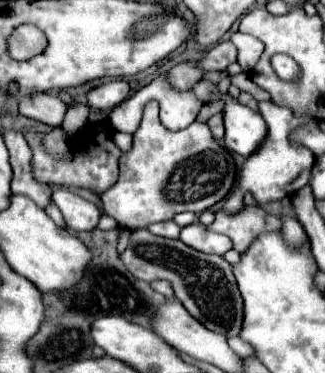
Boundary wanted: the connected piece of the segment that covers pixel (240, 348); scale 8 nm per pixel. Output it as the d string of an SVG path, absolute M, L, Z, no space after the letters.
M230 337L228 343L230 343L230 347L232 347L240 357L254 357L254 355L252 355L252 347L246 345L246 341L242 341L240 337Z

